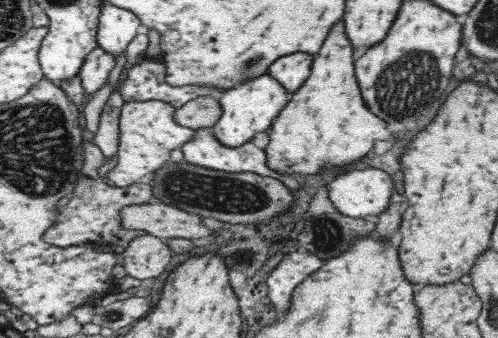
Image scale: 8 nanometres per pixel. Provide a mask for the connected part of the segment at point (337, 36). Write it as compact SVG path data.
M337 22L337 26L331 26L331 30L327 33L319 50L312 55L309 76L295 92L289 94L284 108L268 128L269 141L265 145L264 152L265 166L269 170L279 172L279 174L315 174L321 168L325 168L325 164L329 164L333 168L349 166L349 164L357 162L359 158L367 156L369 150L373 148L375 140L389 141L396 135L391 129L387 129L384 121L375 118L365 108L354 75L355 56L353 46L345 36L343 22Z

